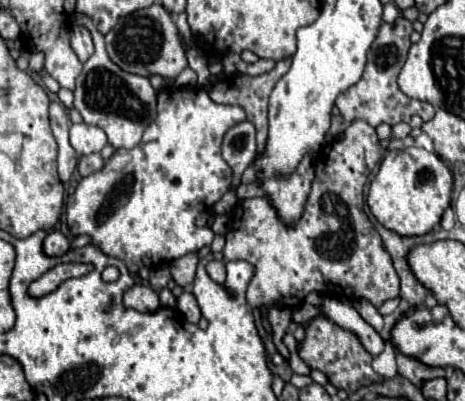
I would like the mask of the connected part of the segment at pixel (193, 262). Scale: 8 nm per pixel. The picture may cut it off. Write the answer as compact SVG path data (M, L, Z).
M190 252L190 254L186 254L178 260L172 260L170 262L170 272L172 272L174 282L182 288L188 288L194 282L196 266L198 266L198 254L196 252Z

